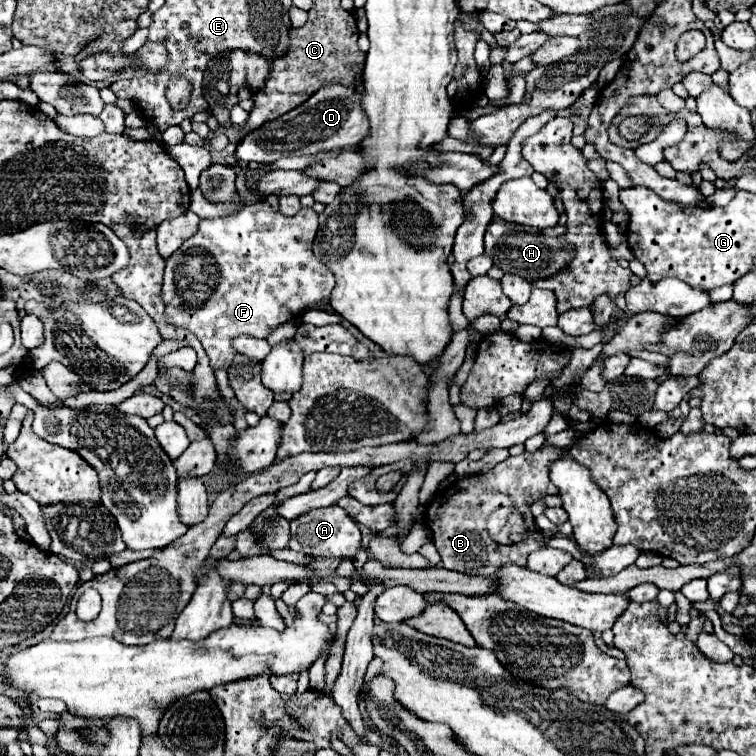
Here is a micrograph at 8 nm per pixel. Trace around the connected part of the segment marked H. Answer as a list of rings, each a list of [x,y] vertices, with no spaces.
[[[494,217],[486,229],[484,253],[492,257],[494,265],[498,265],[504,273],[520,273],[520,277],[530,283],[540,277],[552,277],[552,273],[564,269],[564,265],[568,265],[568,257],[572,257],[572,253],[564,249],[564,241],[560,241],[560,237],[546,237],[542,229],[500,221],[500,217]]]

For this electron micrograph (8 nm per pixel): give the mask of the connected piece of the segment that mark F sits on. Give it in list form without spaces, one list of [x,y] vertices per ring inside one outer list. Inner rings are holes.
[[[260,201],[260,203],[254,203],[254,205],[246,205],[242,207],[238,213],[234,213],[232,217],[222,217],[222,219],[206,219],[200,223],[200,229],[194,237],[190,237],[188,241],[182,243],[182,247],[172,253],[172,257],[168,257],[166,261],[166,275],[164,275],[164,285],[162,285],[162,301],[166,305],[166,319],[170,325],[176,325],[176,327],[186,327],[190,329],[204,345],[208,357],[210,357],[210,363],[212,363],[212,369],[228,369],[228,365],[232,363],[232,357],[236,355],[236,351],[232,349],[232,339],[240,333],[246,333],[246,335],[252,335],[252,337],[268,337],[278,325],[286,323],[286,321],[292,321],[296,317],[300,317],[304,313],[304,309],[308,309],[310,305],[320,305],[320,303],[328,303],[328,297],[330,297],[330,291],[334,289],[334,275],[332,271],[312,253],[312,243],[314,243],[314,237],[316,237],[316,231],[318,231],[318,215],[308,207],[302,207],[298,215],[294,217],[284,217],[282,213],[278,211],[272,211],[272,207],[266,203],[266,201]]]

